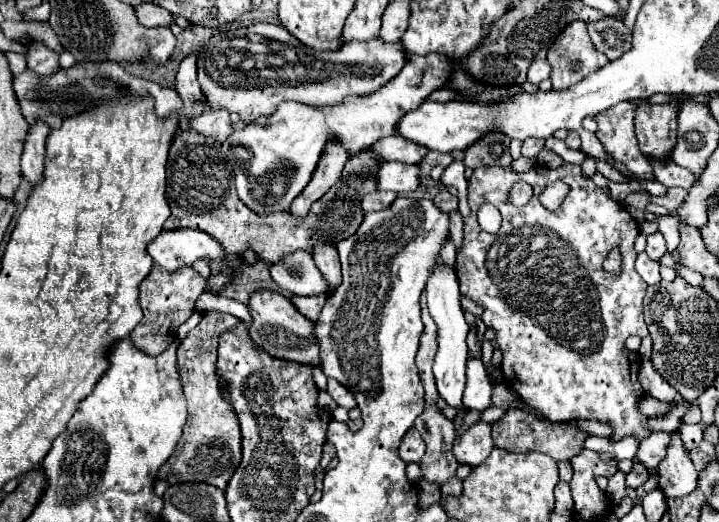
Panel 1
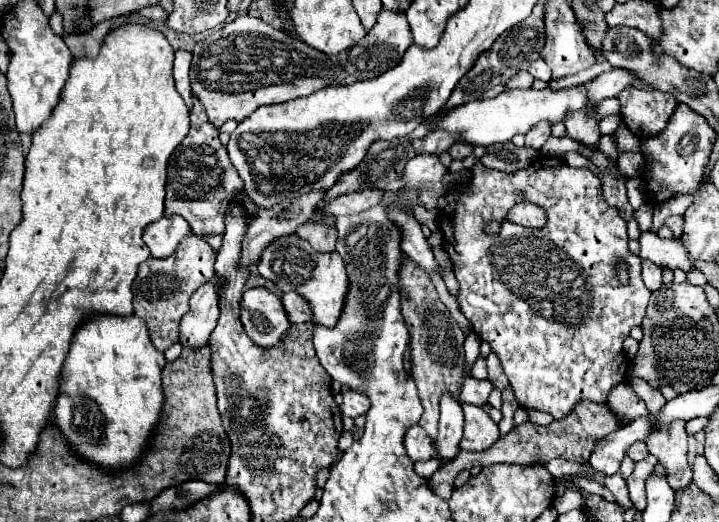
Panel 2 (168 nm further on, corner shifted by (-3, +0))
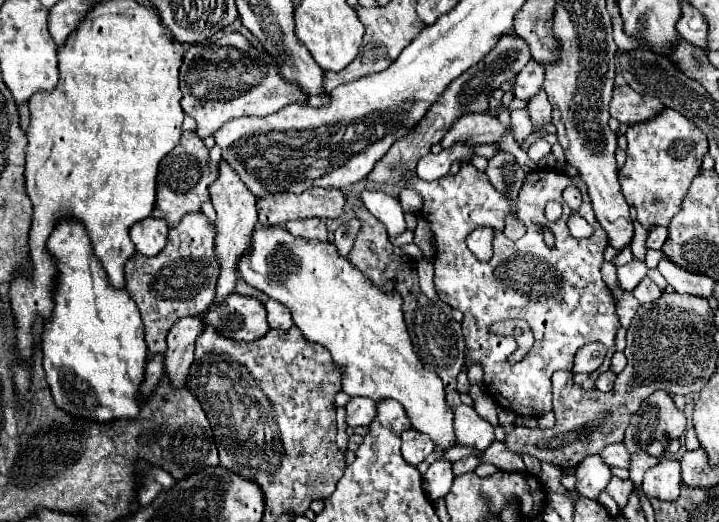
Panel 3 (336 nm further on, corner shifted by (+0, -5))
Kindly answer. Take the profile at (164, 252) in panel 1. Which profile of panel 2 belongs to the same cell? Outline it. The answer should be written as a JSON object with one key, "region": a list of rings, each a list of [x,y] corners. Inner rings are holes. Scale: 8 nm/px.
{"region":[[[172,215],[172,217],[162,217],[154,223],[150,223],[144,229],[142,239],[148,245],[152,257],[164,259],[174,253],[180,239],[188,233],[190,233],[188,223],[180,215]]]}

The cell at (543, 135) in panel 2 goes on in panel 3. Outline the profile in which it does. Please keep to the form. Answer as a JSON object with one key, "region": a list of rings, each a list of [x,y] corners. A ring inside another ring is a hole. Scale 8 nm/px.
{"region":[[[543,90],[529,100],[527,110],[529,110],[535,132],[545,132],[545,124],[551,124],[551,104]]]}

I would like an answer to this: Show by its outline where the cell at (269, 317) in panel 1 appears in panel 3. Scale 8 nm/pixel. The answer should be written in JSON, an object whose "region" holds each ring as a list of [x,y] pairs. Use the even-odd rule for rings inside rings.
{"region":[[[231,294],[219,308],[203,316],[205,324],[213,324],[223,336],[233,340],[259,340],[269,330],[267,310],[257,298]]]}

